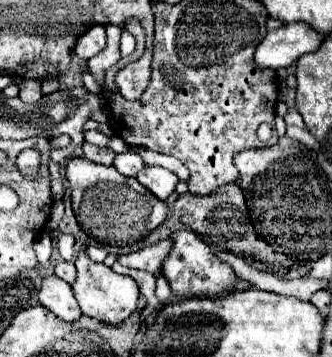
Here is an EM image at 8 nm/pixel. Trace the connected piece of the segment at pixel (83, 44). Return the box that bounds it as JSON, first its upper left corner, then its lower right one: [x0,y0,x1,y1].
[75,25,107,59]

